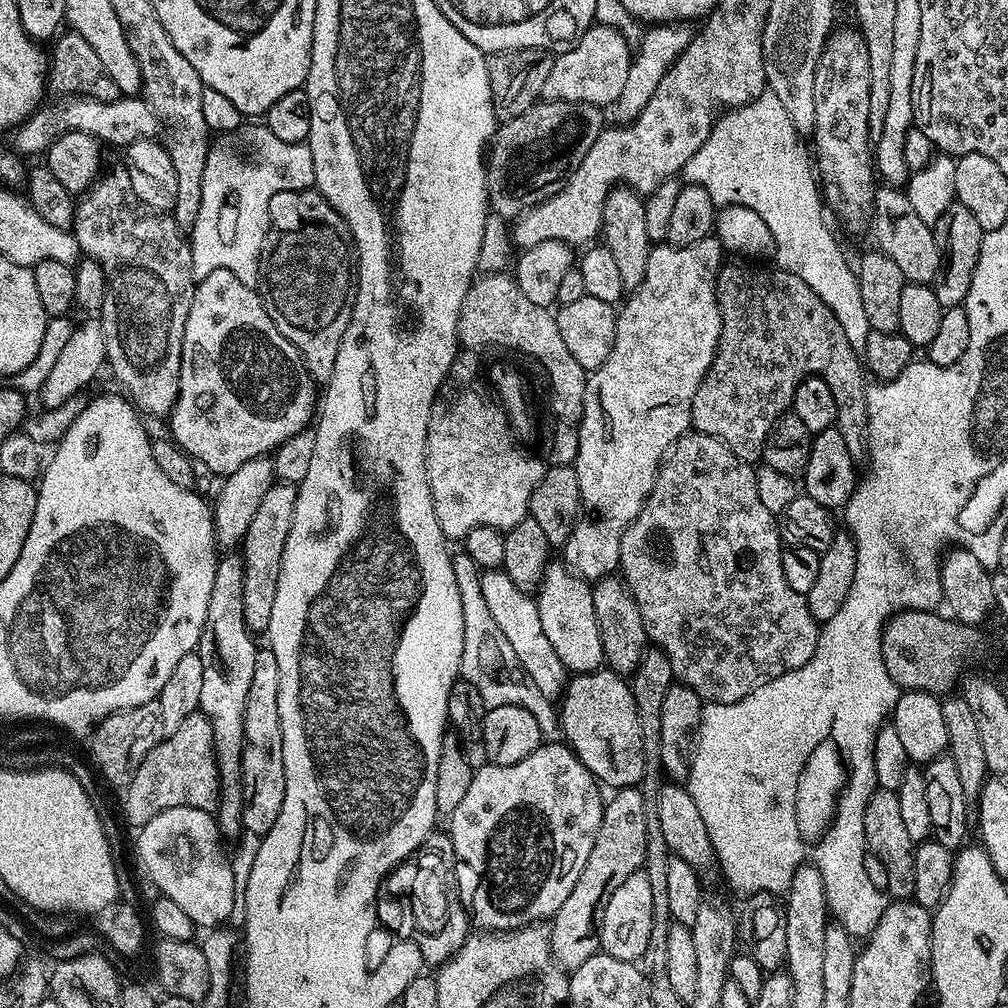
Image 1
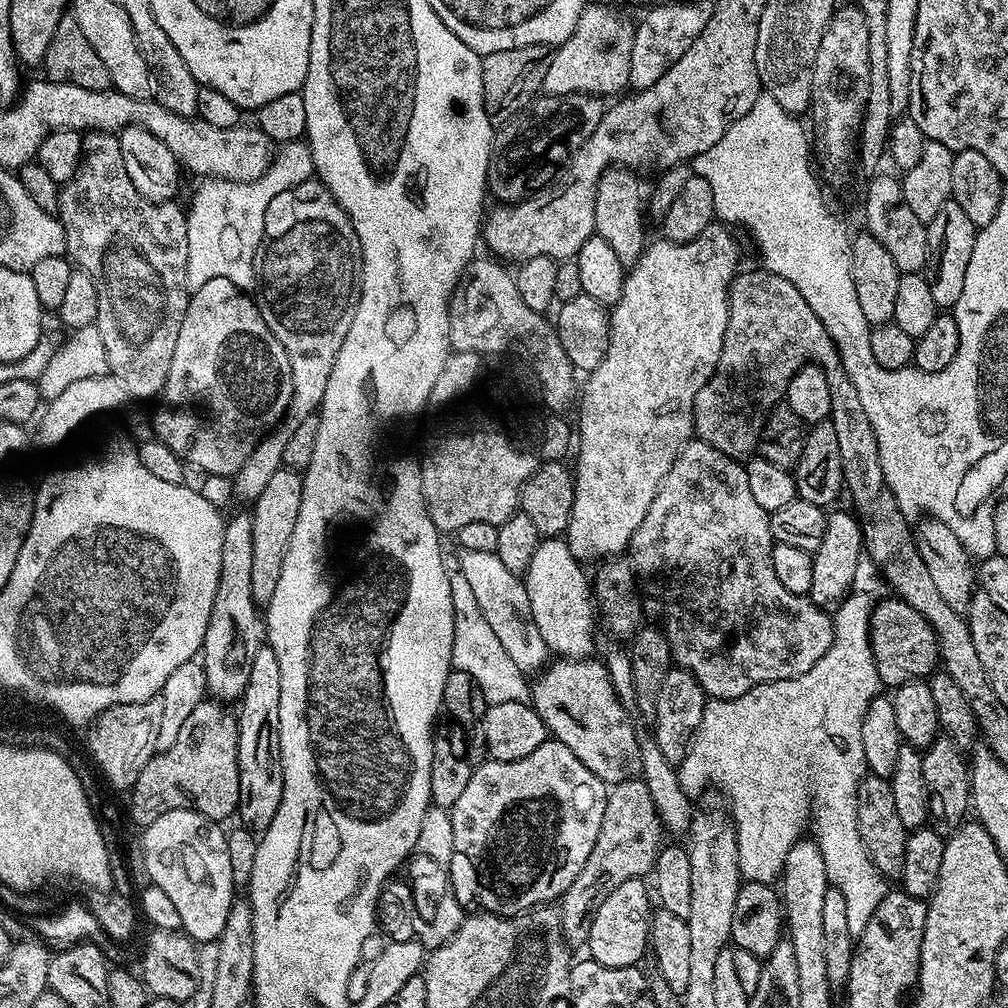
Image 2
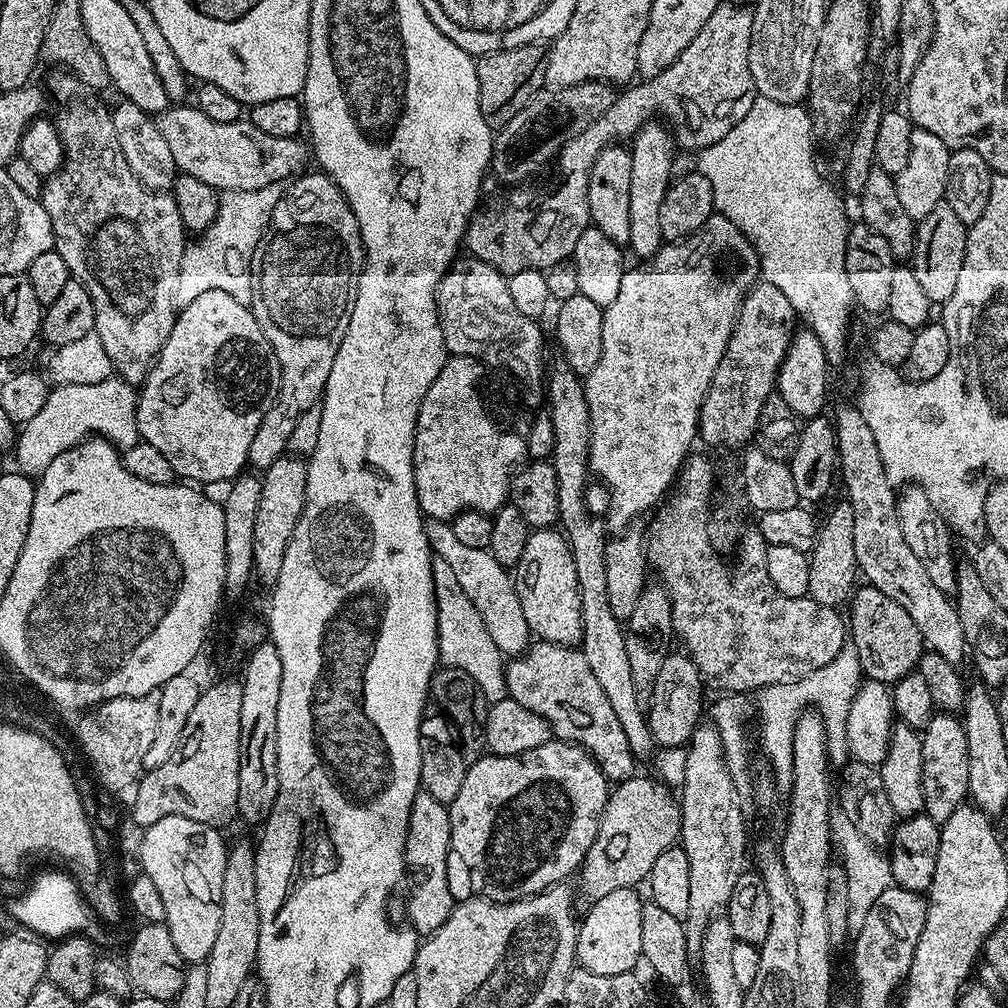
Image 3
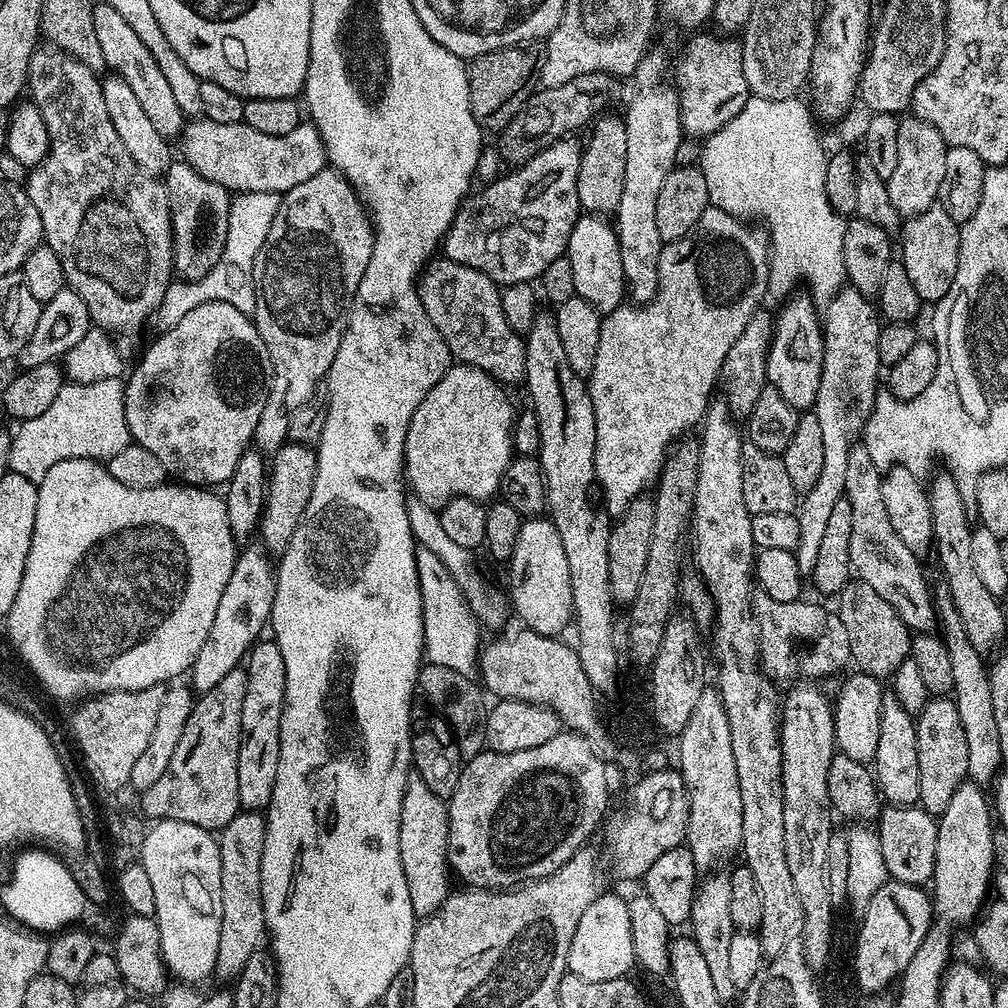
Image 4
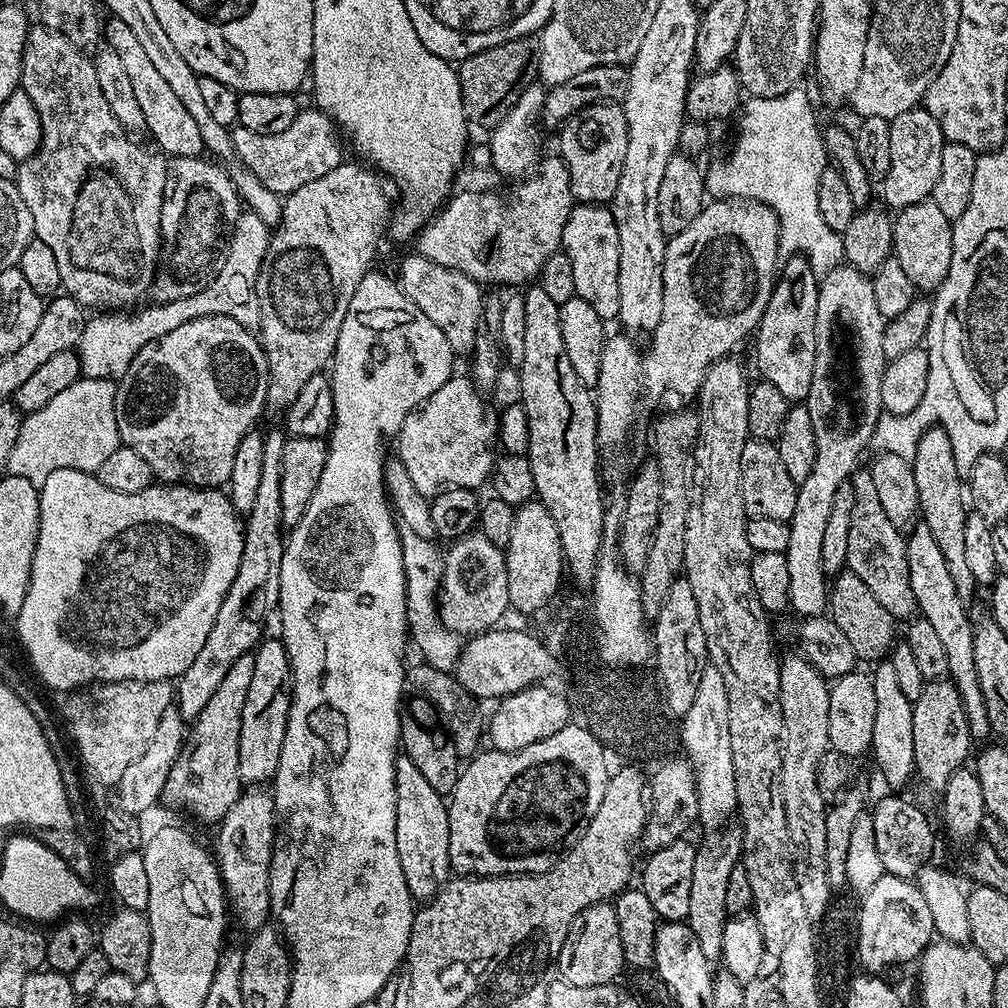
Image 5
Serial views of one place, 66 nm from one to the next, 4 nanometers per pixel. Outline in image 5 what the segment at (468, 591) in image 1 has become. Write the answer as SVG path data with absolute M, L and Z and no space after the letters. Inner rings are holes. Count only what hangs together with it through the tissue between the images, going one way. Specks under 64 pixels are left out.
M407 530L400 533L400 545L402 546L402 566L406 574L406 590L408 591L408 627L411 639L414 644L416 640L421 654L424 655L421 657L427 664L443 672L452 672L456 667L456 659L460 657L462 637L459 632L452 632L445 624L441 624L438 615L438 597L444 582L444 557L441 549L436 549L437 545L433 541L418 538L418 534Z

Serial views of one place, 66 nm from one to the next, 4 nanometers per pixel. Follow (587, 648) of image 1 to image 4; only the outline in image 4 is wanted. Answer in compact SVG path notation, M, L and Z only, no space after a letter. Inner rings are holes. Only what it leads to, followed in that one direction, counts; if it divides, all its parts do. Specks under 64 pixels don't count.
M528 518L521 523L510 567L506 592L515 615L517 612L524 623L521 625L529 632L559 637L560 631L567 624L569 627L573 619L572 587L566 549L562 547L562 538L558 538L558 530L551 520Z

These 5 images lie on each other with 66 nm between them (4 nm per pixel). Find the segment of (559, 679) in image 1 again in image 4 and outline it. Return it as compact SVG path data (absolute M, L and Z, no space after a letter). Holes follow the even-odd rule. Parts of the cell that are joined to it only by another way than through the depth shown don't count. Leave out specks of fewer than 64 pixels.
M409 495L408 501L408 517L410 518L410 528L412 537L416 539L417 545L426 550L430 550L434 554L438 554L438 558L446 566L446 570L450 570L450 574L454 578L454 582L458 582L458 586L464 592L464 599L476 619L480 621L485 629L500 628L508 620L508 612L510 616L510 600L503 591L500 592L496 588L491 588L484 581L482 573L476 569L476 560L473 549L457 546L453 540L447 536L446 530L442 530L442 522L440 521L439 511L430 506L426 506L426 502L422 502L416 496Z

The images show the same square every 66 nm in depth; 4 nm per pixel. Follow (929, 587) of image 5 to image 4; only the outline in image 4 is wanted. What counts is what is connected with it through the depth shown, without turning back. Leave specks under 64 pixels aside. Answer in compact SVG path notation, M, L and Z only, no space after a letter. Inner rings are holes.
M946 590L935 593L936 614L938 617L938 628L942 633L942 639L946 650L950 650L950 666L954 673L954 686L951 695L958 706L958 718L962 722L962 730L966 730L966 762L968 763L968 779L975 780L981 786L988 786L1001 775L1002 765L1002 742L998 742L998 726L994 719L994 701L990 699L990 682L988 681L989 665L985 657L978 650L974 650L974 642L966 638L966 626L962 626L962 618L958 618L958 610Z

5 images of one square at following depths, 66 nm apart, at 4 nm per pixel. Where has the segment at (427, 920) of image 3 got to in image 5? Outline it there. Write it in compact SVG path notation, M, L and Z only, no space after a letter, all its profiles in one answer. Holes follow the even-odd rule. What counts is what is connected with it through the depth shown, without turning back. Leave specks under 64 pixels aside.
M400 754L396 758L396 841L398 842L398 862L402 862L402 878L406 878L406 886L410 890L413 901L427 902L440 891L450 879L450 822L448 821L448 805L445 797L439 796L422 778L418 766L410 762L410 758Z

